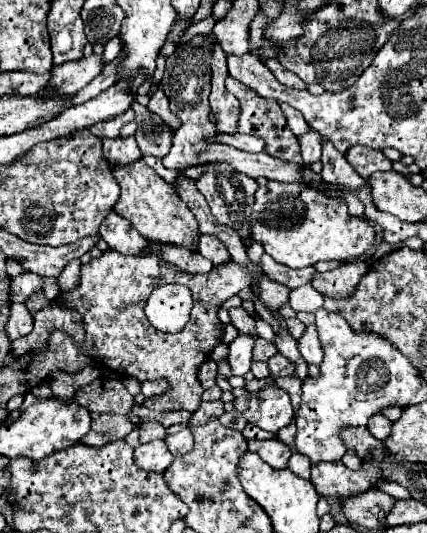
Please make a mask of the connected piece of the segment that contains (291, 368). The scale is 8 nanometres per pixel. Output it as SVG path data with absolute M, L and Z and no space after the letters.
M275 354L275 356L267 362L267 366L269 366L269 374L271 374L273 378L283 378L283 376L294 374L295 371L295 364L283 358L281 354Z

